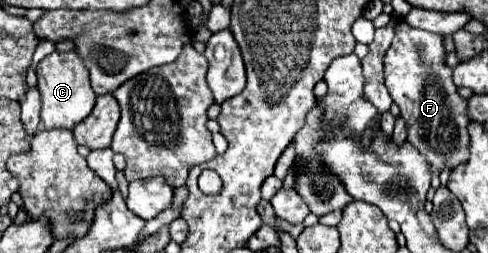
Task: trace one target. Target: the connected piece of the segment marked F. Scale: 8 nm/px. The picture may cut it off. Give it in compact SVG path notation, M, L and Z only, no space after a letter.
M404 20L396 24L390 50L384 56L384 78L390 96L400 106L400 116L408 128L408 142L426 158L432 176L442 170L454 170L470 156L468 100L458 94L452 82L452 68L446 64L444 38L420 28L408 26Z

